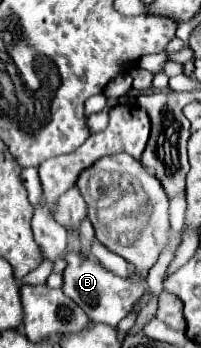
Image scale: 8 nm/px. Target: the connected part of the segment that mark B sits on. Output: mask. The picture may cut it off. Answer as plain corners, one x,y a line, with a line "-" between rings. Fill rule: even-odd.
79,249
65,253
63,259
67,261
67,267
63,271
63,287
61,287
63,293
71,297
79,307
85,307
85,313
97,323
117,327
117,323
131,311
135,301
145,291
145,281
141,277
135,275
133,279
123,279
113,271
105,269
97,259
83,257

